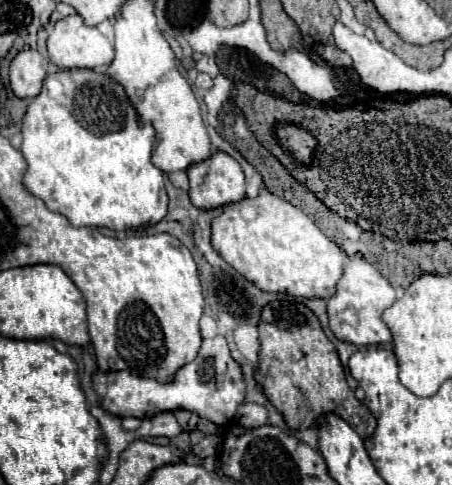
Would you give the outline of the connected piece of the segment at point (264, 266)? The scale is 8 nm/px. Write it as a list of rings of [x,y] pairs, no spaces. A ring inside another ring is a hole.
[[[261,189],[255,199],[241,199],[223,207],[223,213],[211,221],[211,245],[213,249],[237,271],[255,283],[263,291],[287,293],[293,297],[321,297],[329,299],[335,293],[335,285],[343,275],[343,263],[350,258],[333,241],[329,241],[321,229],[309,219],[301,209],[293,207],[289,201]]]

